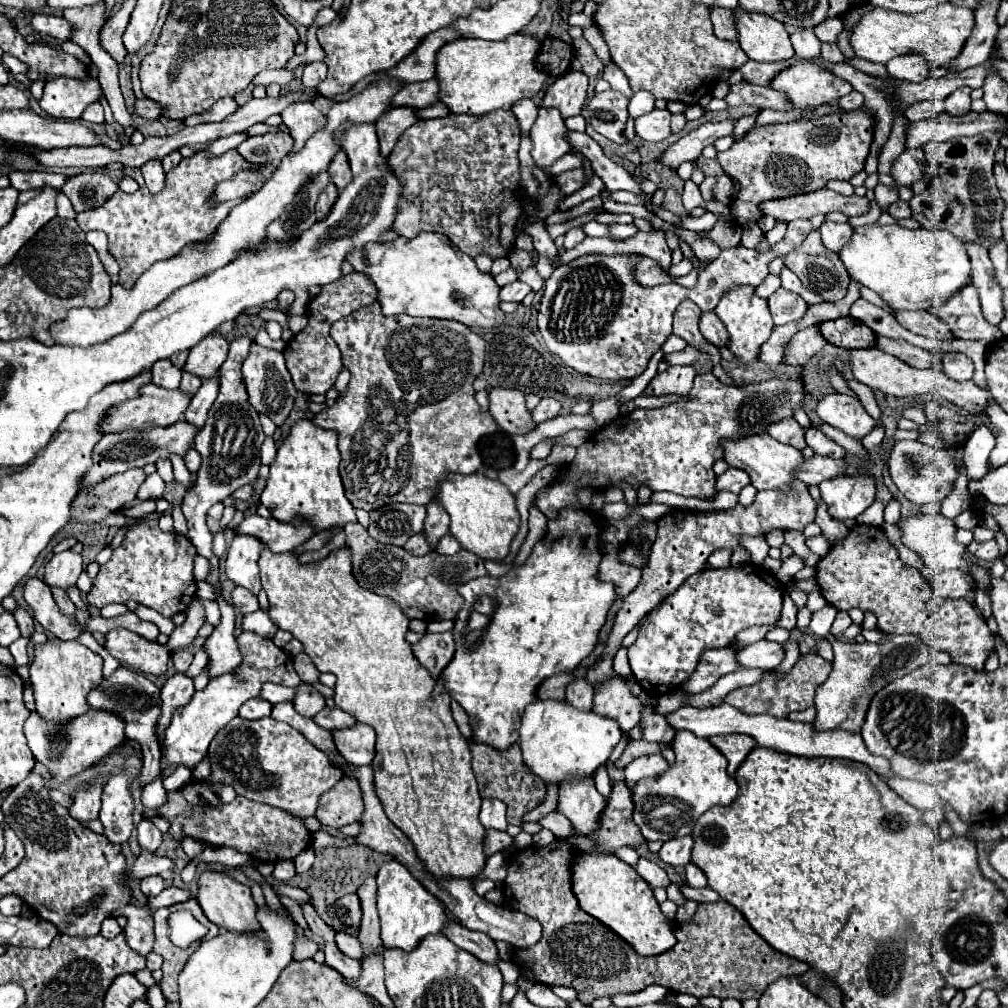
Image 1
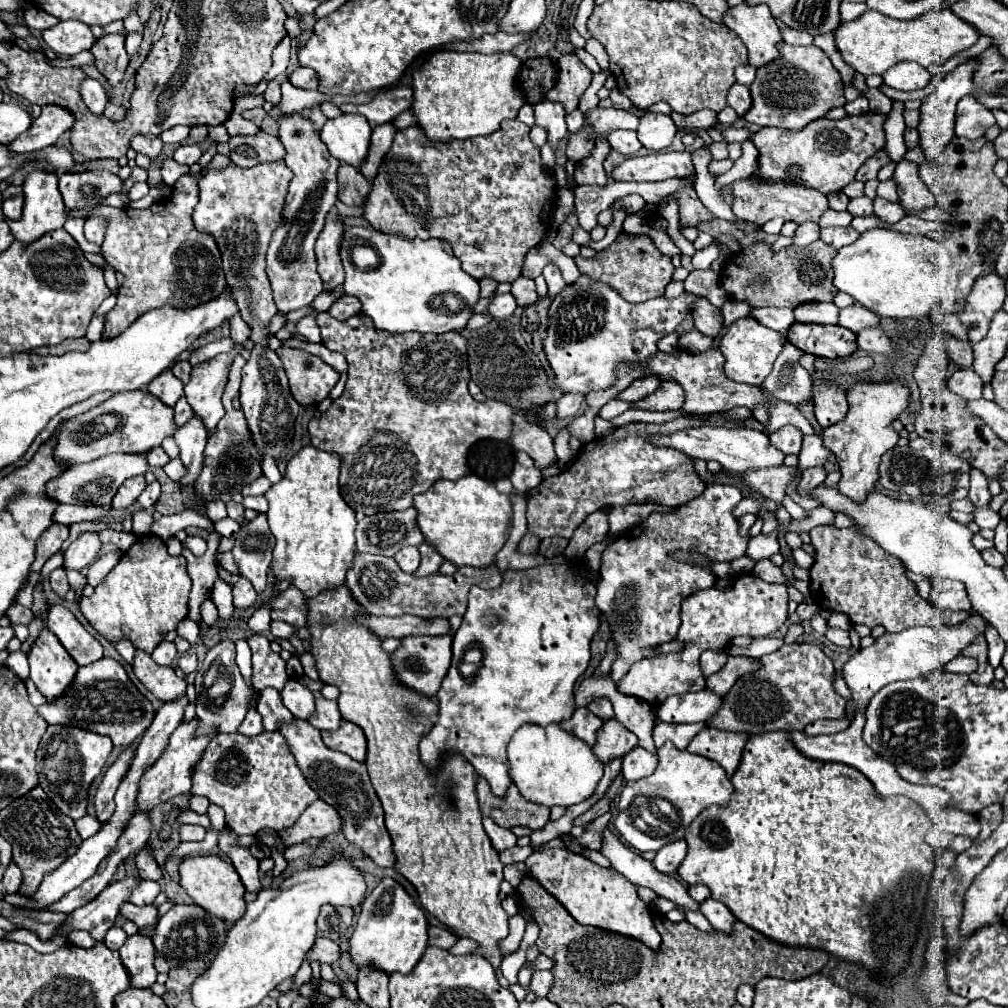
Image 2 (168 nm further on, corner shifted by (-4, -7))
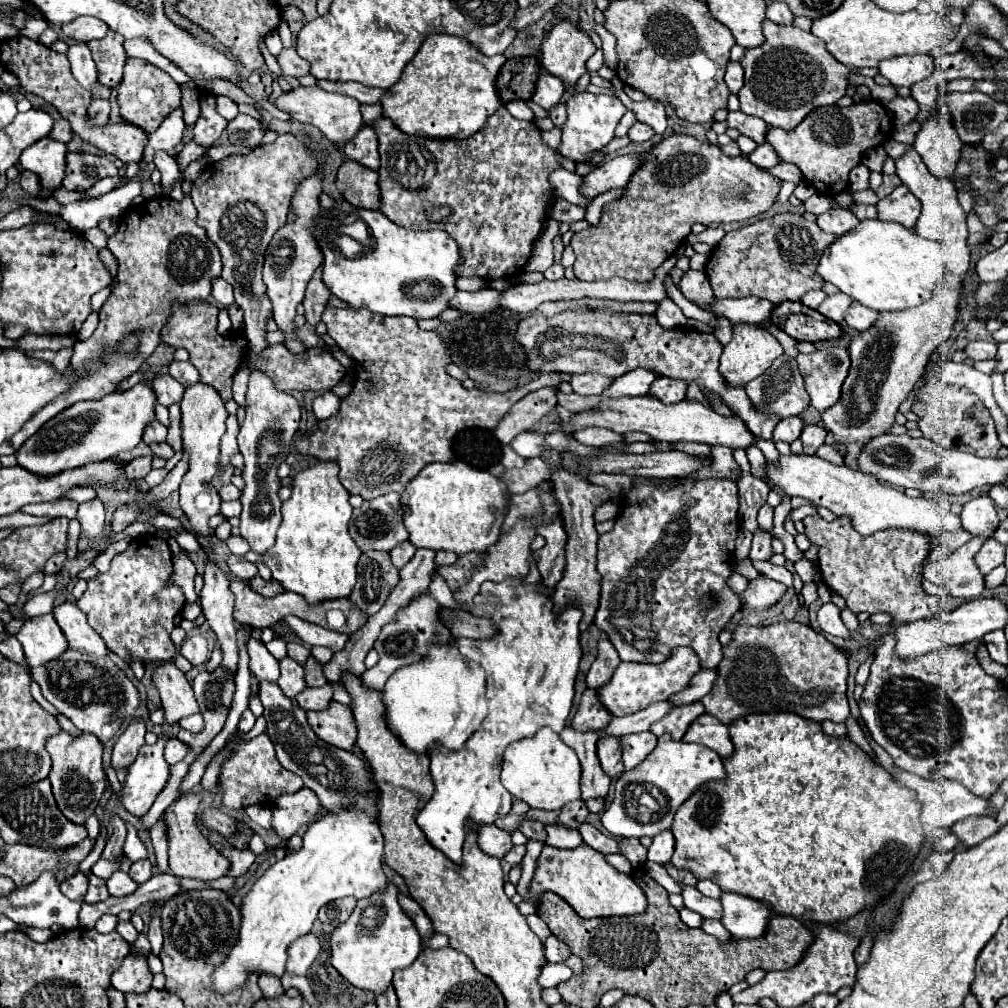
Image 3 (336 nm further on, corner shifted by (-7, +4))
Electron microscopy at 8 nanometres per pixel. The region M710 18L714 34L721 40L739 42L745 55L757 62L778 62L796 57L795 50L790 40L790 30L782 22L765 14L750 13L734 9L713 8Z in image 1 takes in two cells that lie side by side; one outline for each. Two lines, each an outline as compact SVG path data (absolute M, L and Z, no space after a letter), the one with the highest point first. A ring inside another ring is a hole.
M713 8L710 11L710 18L717 37L721 40L739 41L734 9Z
M736 9L739 44L745 55L757 62L778 62L796 57L790 30L765 14Z

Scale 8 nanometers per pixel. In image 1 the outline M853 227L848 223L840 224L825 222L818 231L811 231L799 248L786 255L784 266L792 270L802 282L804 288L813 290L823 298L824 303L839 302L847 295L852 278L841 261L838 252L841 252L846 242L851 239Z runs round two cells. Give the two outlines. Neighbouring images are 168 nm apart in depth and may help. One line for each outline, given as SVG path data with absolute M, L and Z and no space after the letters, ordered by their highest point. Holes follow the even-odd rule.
M827 221L823 223L818 231L825 248L829 249L831 252L838 253L841 252L846 242L851 239L853 230L853 227L849 226L848 223L836 224L835 222Z
M811 231L799 248L792 250L786 255L784 266L792 270L802 282L804 288L813 290L823 298L824 303L839 302L847 295L852 278L841 261L838 253L825 248L819 231Z

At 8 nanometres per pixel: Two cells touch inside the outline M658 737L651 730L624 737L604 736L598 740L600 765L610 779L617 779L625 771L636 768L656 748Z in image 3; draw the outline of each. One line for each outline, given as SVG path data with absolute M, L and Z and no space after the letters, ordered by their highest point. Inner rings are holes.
M650 729L624 736L621 740L624 771L636 768L656 748L657 742L658 737Z
M604 736L597 743L600 765L610 779L617 779L622 772L625 772L622 761L622 739L623 737L618 736Z

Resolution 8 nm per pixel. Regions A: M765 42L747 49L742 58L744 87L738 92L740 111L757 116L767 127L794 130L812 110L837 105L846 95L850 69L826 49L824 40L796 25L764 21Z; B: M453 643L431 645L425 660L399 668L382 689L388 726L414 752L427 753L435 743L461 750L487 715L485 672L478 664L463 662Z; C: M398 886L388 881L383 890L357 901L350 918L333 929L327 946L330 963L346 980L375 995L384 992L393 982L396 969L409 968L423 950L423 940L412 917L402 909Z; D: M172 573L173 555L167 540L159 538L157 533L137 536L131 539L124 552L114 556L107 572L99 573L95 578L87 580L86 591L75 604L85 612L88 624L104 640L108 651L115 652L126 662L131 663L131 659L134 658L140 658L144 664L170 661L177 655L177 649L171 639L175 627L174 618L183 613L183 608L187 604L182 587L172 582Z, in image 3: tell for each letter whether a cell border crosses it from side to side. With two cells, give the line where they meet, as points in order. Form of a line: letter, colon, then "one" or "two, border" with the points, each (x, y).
A: one
B: one
C: one
D: one

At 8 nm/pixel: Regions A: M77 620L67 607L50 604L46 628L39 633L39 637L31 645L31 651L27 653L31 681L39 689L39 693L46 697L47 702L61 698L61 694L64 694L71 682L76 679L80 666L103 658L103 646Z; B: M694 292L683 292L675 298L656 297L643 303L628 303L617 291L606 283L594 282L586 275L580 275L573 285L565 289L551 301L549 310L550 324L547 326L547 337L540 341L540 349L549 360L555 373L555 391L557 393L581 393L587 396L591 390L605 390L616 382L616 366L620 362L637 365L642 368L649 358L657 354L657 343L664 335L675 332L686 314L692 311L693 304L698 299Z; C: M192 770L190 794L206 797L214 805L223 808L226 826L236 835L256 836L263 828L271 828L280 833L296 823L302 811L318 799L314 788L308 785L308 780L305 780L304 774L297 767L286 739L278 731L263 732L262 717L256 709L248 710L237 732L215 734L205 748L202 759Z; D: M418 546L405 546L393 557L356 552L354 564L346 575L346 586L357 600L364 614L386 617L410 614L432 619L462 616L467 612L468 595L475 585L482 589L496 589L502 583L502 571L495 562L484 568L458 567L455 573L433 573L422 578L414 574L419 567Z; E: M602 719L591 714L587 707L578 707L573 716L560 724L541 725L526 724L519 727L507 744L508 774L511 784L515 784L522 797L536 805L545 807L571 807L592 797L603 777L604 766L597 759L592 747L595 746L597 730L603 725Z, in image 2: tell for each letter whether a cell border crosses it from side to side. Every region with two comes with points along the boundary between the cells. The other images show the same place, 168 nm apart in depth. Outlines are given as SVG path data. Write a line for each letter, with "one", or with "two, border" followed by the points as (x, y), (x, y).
A: two, border (45, 628), (56, 637), (79, 666)
B: one
C: two, border (237, 732), (245, 735), (255, 735), (262, 732)
D: two, border (393, 557), (392, 559), (402, 570), (413, 574)
E: two, border (560, 724), (565, 731), (575, 735), (591, 748)

